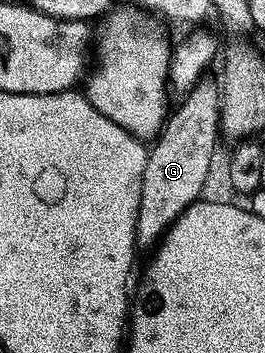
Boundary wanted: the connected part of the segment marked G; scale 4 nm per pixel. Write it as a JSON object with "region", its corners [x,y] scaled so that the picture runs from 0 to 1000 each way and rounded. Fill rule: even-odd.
{"region":[[[762,224],[691,278],[672,320],[653,317],[615,377],[562,431],[551,496],[540,501],[536,575],[525,592],[513,688],[525,708],[577,708],[717,584],[743,578],[808,467],[823,399],[838,394],[830,303],[838,252]]]}

